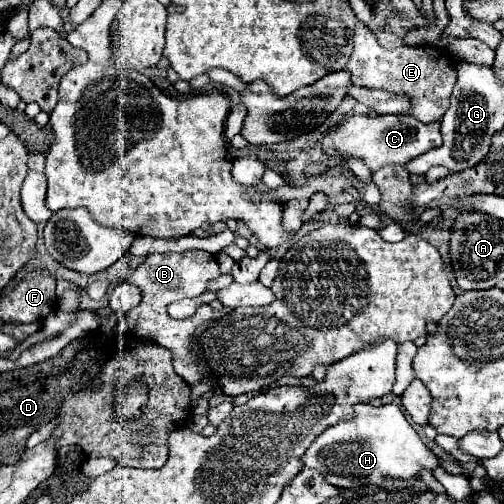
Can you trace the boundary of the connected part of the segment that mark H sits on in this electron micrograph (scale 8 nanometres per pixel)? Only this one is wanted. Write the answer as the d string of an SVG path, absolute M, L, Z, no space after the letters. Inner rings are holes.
M389 403L381 407L357 405L353 421L339 421L329 427L321 437L313 441L309 451L303 457L305 467L321 471L325 477L331 477L331 483L345 489L371 487L379 479L419 479L421 471L433 471L439 467L439 457L423 443L417 431L409 425L405 413L399 405ZM341 477L347 481L333 481Z

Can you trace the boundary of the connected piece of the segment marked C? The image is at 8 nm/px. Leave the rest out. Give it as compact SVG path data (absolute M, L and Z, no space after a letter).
M353 115L325 135L323 153L343 161L351 157L361 159L369 171L377 171L383 165L405 165L421 153L441 147L439 125L441 123L421 123L411 115Z

